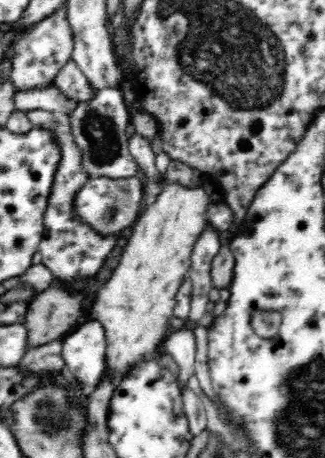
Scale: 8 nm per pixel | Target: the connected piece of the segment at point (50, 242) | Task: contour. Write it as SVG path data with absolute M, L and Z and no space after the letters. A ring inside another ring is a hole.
M28 109L22 111L32 122L32 126L44 126L53 128L53 132L60 137L60 144L64 159L61 161L60 168L57 169L56 177L53 183L53 193L50 197L49 207L45 211L43 224L45 225L45 234L39 245L39 251L42 254L41 263L43 263L52 273L55 281L62 282L68 279L80 279L80 277L92 277L108 257L108 251L116 243L115 237L101 237L94 229L88 227L84 222L78 220L76 212L72 210L72 197L74 193L86 183L88 174L82 168L80 160L80 150L74 143L74 136L70 132L68 124L62 124L54 117L51 111L44 109Z

